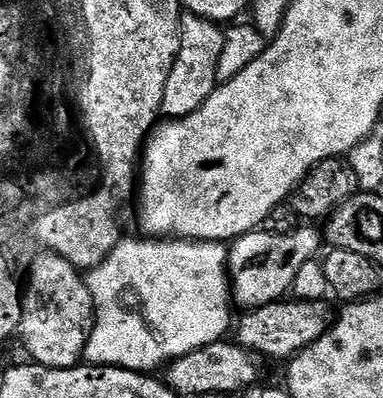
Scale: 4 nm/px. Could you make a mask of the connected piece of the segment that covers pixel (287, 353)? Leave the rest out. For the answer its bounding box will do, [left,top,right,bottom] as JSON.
[234,298,334,361]

